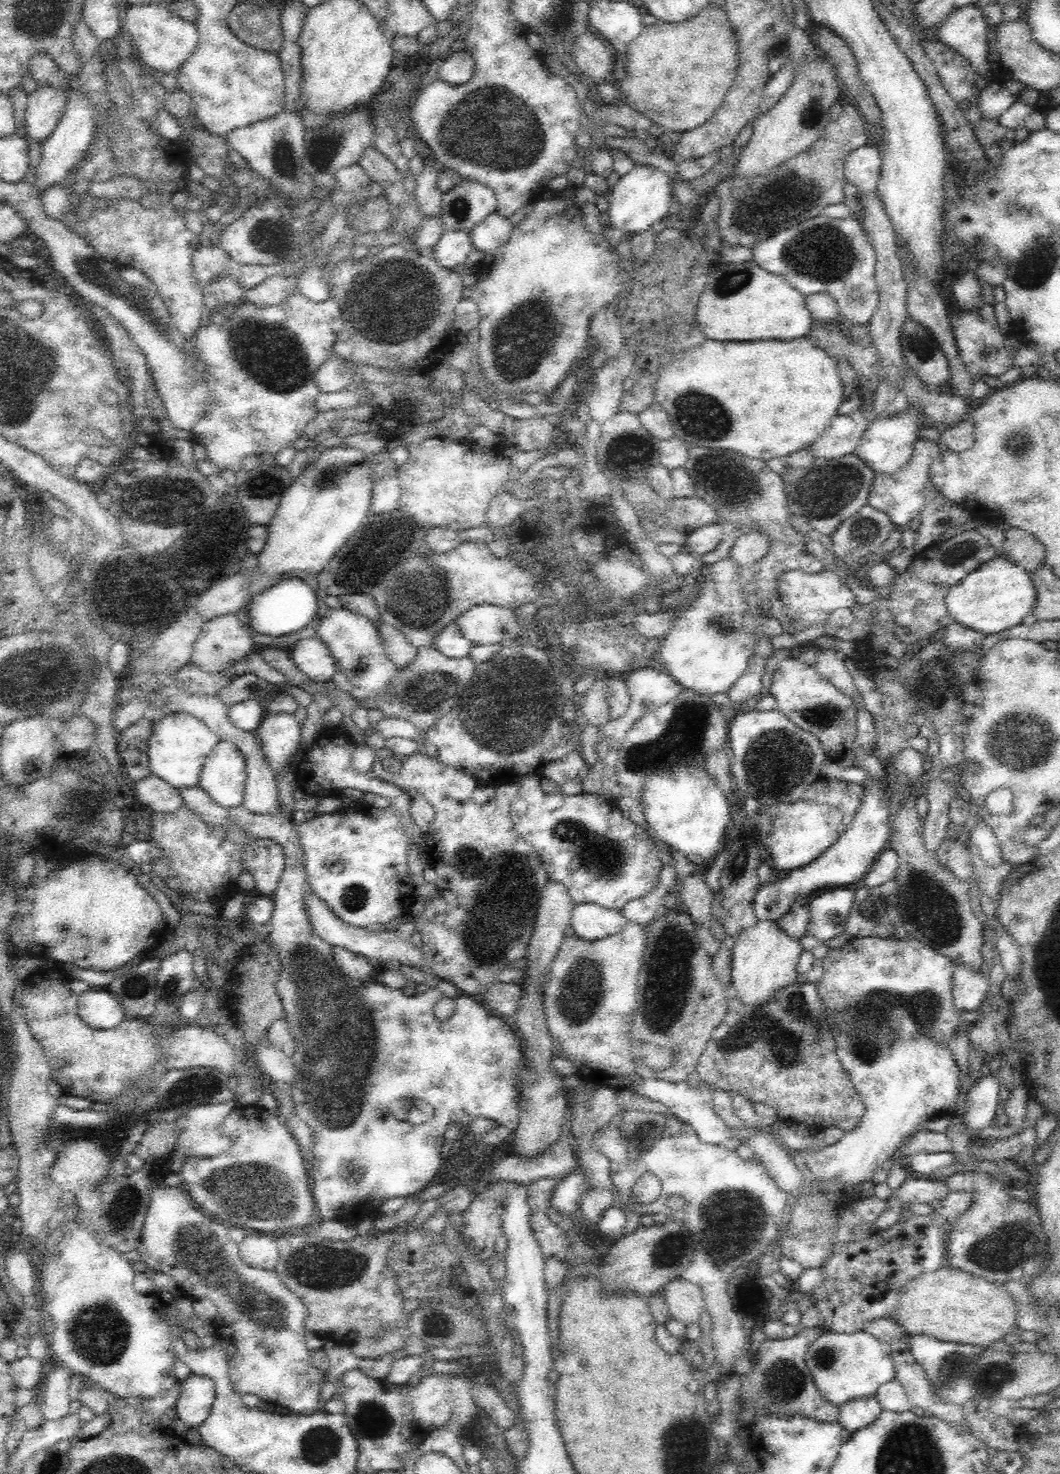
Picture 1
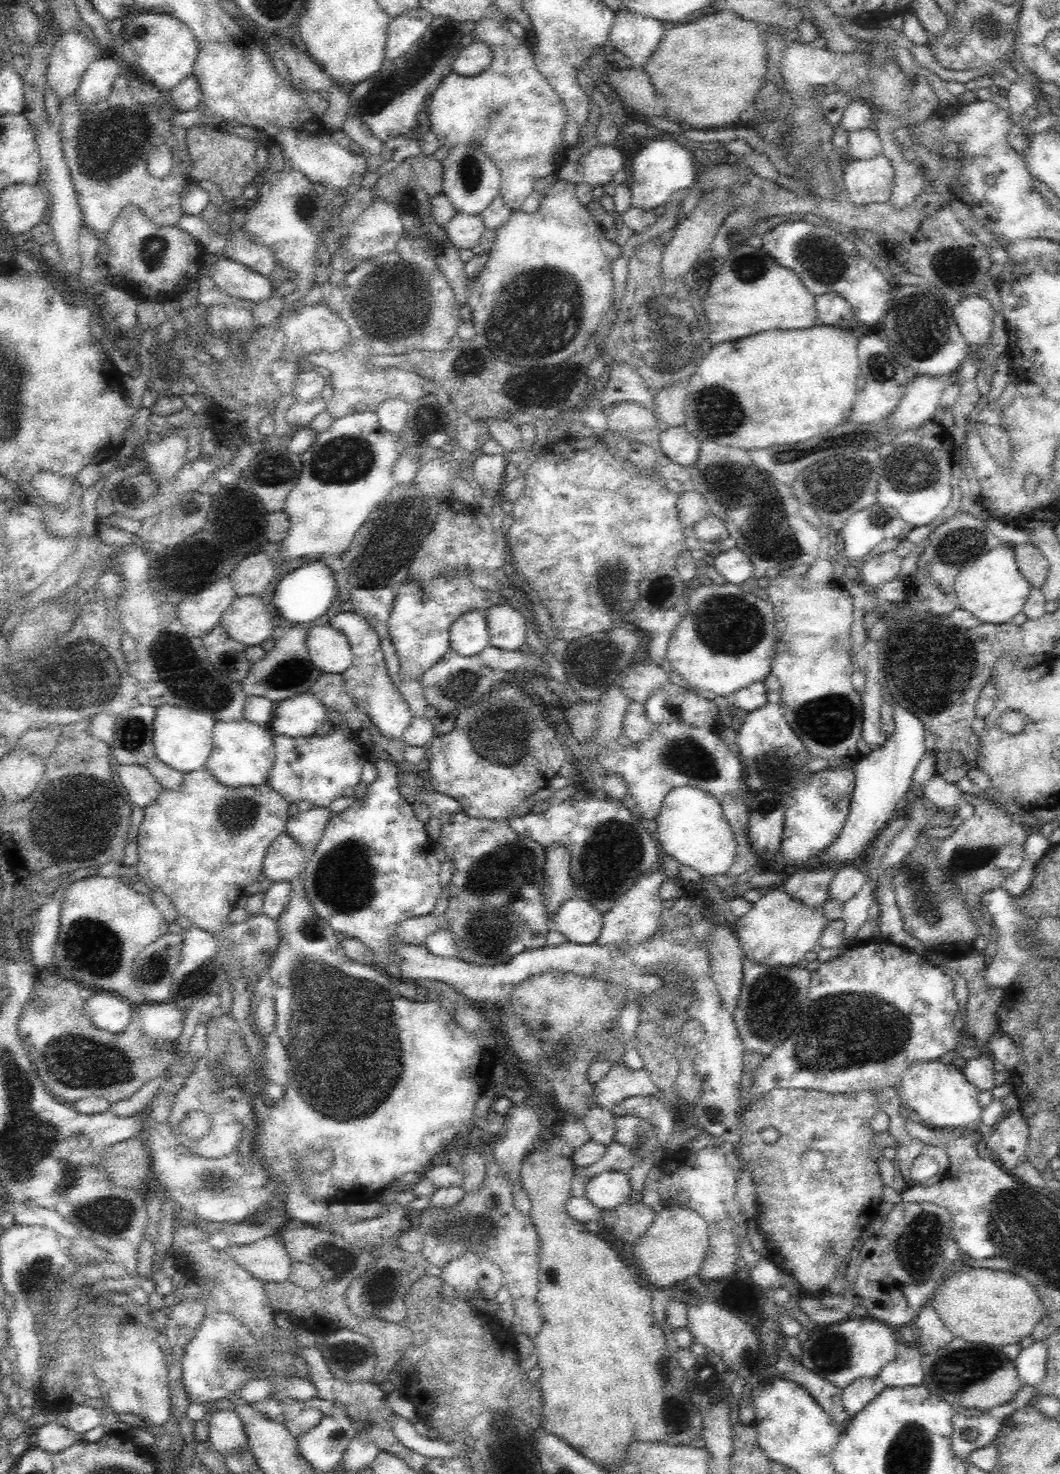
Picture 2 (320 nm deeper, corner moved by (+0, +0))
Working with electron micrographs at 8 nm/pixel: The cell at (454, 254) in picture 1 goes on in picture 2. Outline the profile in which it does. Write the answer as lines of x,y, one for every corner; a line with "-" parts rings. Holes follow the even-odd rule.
457,212
445,226
450,242
460,250
477,246
485,228
486,225
480,213
460,214

